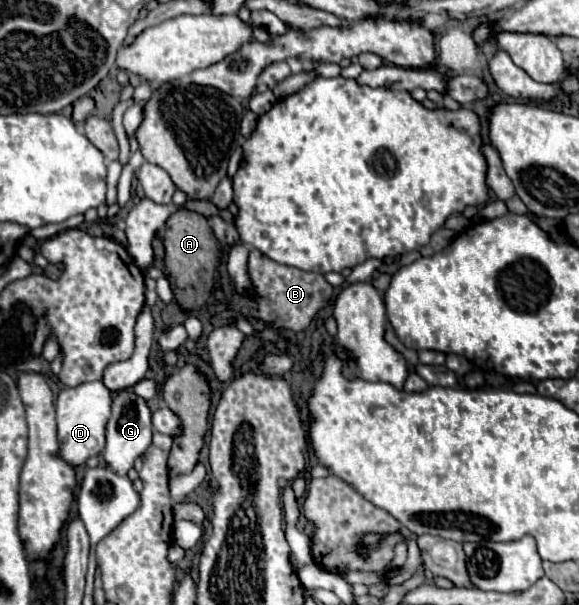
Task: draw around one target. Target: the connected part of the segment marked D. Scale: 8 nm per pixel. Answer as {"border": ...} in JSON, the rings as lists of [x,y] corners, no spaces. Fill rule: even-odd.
{"border":[[[101,381],[81,383],[73,389],[61,389],[55,401],[57,409],[57,437],[59,437],[59,457],[69,467],[85,465],[89,457],[95,457],[105,447],[105,425],[111,417],[111,393]]]}

